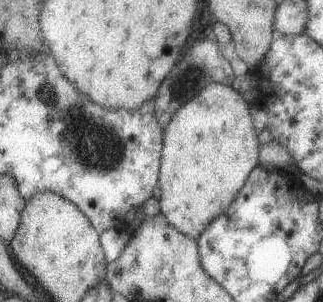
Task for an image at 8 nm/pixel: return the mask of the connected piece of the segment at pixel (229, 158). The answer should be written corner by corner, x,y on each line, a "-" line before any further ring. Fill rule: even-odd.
209,83
176,111
164,130
159,201
161,212
180,233
197,240
212,221
229,209
247,177
259,165
258,131
252,122
250,108
244,96
232,86

